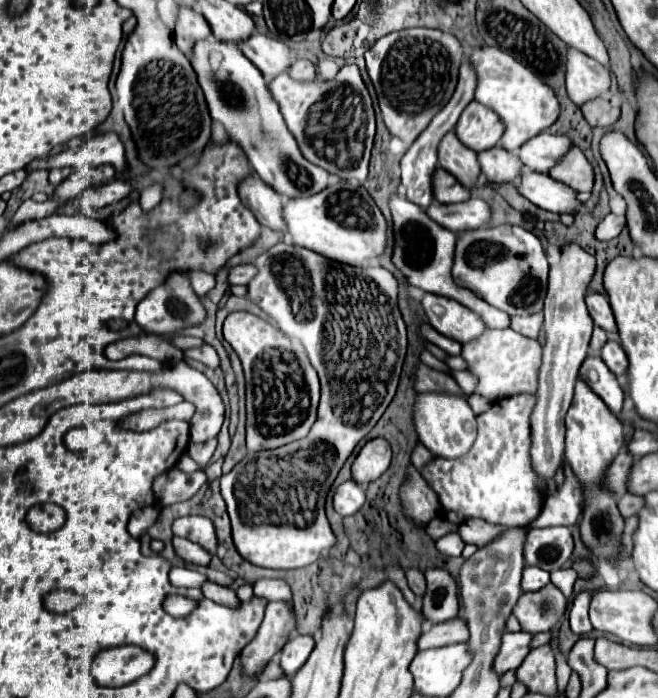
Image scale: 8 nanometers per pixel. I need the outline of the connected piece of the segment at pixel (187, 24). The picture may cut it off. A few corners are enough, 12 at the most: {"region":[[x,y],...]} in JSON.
{"region":[[183,6],[175,26],[177,46],[189,54],[211,36],[203,14]]}

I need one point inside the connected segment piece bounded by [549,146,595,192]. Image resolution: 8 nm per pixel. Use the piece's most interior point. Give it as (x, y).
(575, 171)

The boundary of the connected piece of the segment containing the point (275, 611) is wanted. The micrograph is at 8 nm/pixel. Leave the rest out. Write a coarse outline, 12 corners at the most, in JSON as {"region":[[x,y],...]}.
{"region":[[269,602],[257,636],[241,650],[245,676],[261,670],[295,632],[289,602]]}

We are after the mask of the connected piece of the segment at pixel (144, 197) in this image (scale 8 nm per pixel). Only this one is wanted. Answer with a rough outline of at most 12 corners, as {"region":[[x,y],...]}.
{"region":[[149,184],[141,190],[141,208],[151,210],[161,202],[163,184]]}

